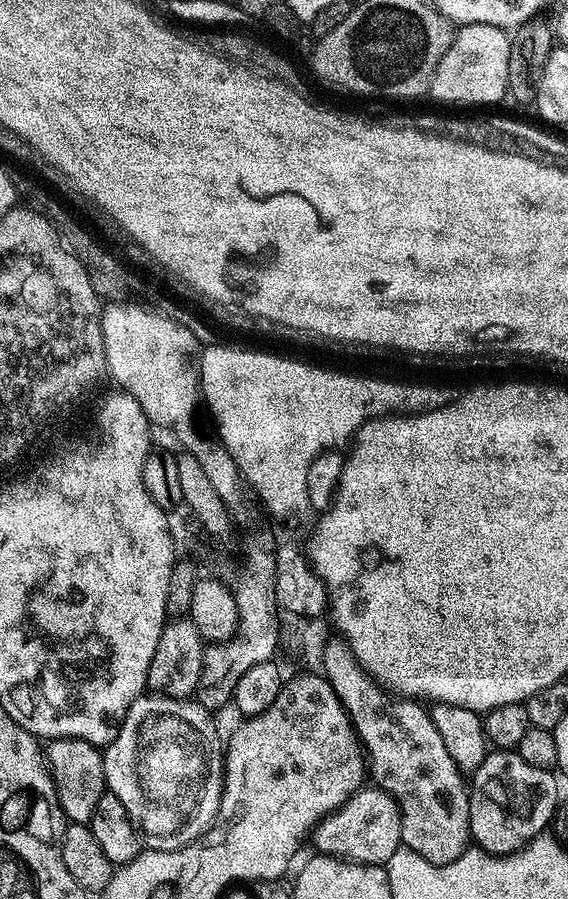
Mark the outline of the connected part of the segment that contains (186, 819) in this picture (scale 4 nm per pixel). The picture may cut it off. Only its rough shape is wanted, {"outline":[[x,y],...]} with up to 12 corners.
{"outline":[[145,694],[103,749],[145,849],[215,821],[225,749],[209,709]]}

